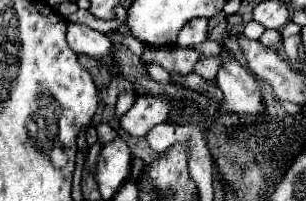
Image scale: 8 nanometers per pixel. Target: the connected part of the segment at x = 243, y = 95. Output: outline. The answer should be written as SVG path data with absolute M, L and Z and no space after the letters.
M225 59L215 77L217 87L223 91L223 103L219 115L223 113L265 113L259 83L253 75L237 61Z

